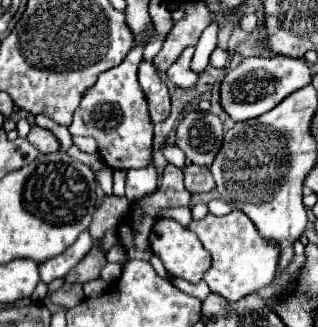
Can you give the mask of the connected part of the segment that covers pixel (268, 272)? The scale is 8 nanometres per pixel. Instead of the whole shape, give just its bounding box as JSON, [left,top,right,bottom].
[190,210,278,302]

